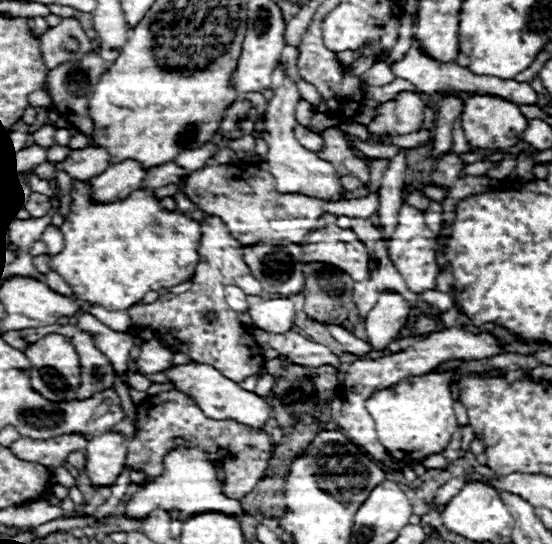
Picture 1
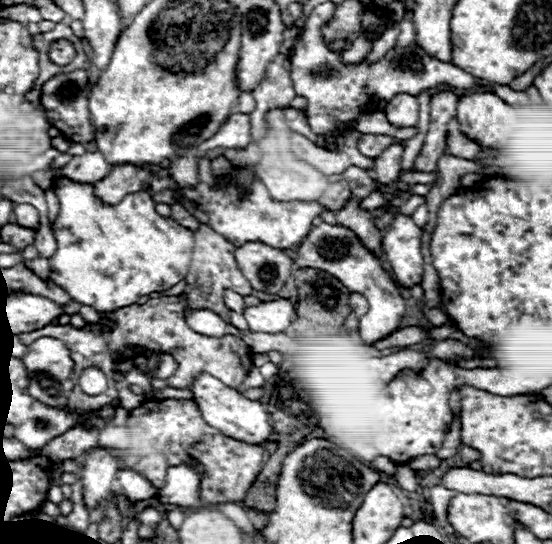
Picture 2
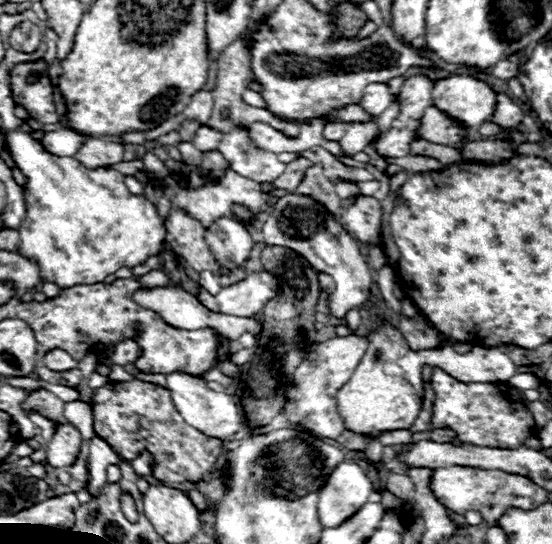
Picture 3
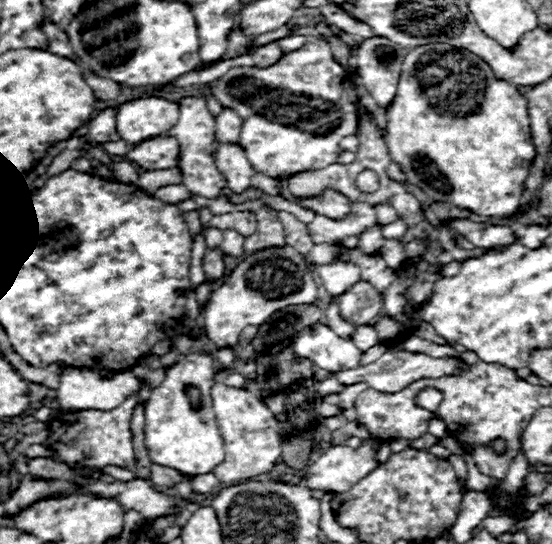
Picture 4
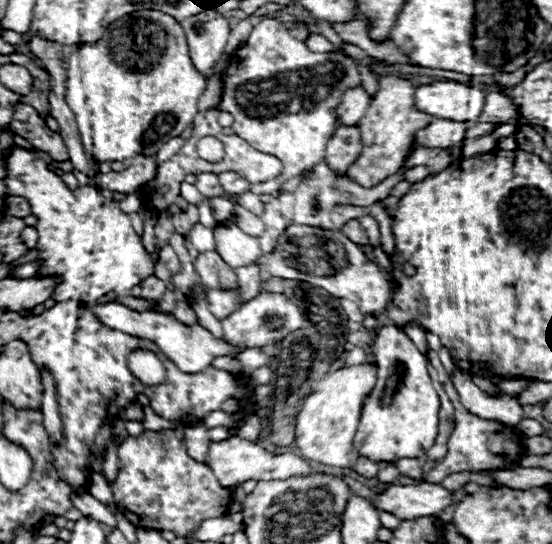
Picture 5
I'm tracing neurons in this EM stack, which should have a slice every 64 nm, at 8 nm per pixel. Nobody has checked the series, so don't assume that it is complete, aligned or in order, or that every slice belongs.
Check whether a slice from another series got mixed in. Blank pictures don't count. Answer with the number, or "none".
none

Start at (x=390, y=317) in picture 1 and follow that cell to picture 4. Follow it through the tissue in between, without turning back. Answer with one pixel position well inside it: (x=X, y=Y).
(x=262, y=281)

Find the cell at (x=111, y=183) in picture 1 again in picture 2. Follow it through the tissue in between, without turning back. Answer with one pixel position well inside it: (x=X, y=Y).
(x=125, y=180)

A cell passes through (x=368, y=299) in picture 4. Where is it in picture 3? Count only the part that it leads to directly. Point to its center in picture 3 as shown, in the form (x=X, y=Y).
(x=229, y=244)

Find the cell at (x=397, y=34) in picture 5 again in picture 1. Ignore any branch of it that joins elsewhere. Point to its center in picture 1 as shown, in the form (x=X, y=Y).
(x=499, y=35)

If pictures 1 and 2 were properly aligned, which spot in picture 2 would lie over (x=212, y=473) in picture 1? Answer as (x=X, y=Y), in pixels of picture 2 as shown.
(x=206, y=479)

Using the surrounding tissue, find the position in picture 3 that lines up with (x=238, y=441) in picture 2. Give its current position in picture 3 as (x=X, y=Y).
(x=201, y=431)

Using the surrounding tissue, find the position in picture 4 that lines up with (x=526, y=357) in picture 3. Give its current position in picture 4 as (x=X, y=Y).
(x=43, y=372)

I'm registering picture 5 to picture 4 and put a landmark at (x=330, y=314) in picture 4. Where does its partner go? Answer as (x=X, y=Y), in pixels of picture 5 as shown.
(x=255, y=287)

